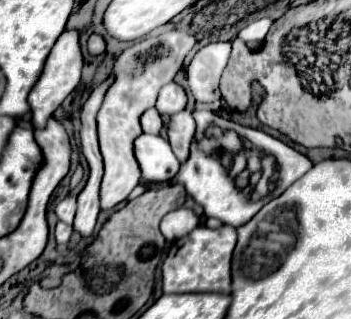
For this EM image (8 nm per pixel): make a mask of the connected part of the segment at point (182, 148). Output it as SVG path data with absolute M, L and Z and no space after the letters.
M182 110L178 114L172 114L170 126L168 126L168 142L180 162L188 158L188 148L196 132L196 122L192 118L190 110Z

